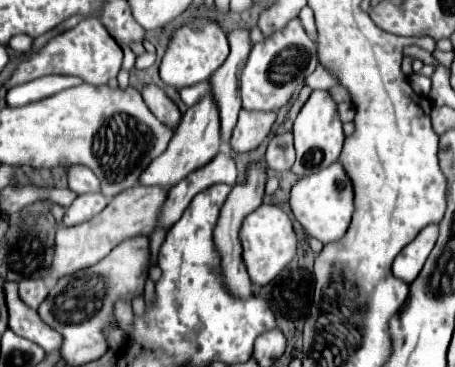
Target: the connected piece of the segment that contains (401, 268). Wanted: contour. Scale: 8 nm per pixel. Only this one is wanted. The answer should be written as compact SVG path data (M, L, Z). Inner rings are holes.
M431 223L431 225L423 227L419 231L419 235L395 257L393 275L403 279L405 283L411 283L419 275L425 259L429 257L431 249L437 241L437 235L439 235L439 225L437 223Z

